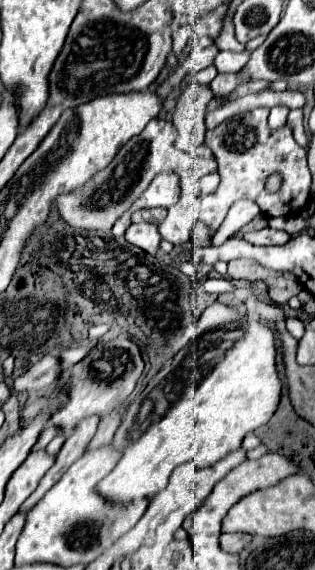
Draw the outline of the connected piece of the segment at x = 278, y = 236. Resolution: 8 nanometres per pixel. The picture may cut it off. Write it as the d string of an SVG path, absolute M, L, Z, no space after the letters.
M262 228L262 230L256 230L256 232L248 232L244 234L244 240L252 242L252 244L260 244L260 246L266 246L266 244L282 244L282 242L288 242L288 232L284 230L274 230L274 228Z

